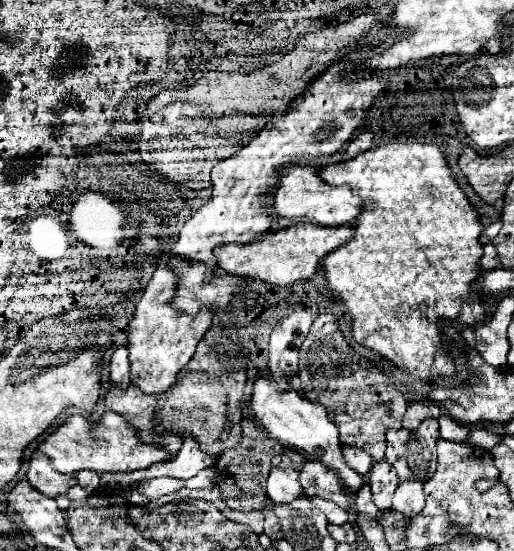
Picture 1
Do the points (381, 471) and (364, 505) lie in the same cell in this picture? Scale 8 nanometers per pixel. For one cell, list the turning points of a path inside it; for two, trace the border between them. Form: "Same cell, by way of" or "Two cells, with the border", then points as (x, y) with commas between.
Two cells, with the border (368, 475), (372, 500), (374, 501), (374, 504), (376, 504), (376, 506), (378, 507), (378, 510), (381, 511)

